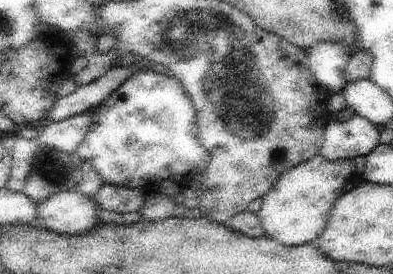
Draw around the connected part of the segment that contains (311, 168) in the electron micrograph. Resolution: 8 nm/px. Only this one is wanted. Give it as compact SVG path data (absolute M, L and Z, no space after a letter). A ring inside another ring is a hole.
M321 153L289 169L262 197L262 207L257 213L265 227L266 236L284 245L315 244L329 222L335 202L352 184L355 174L354 159L333 162L323 158Z

